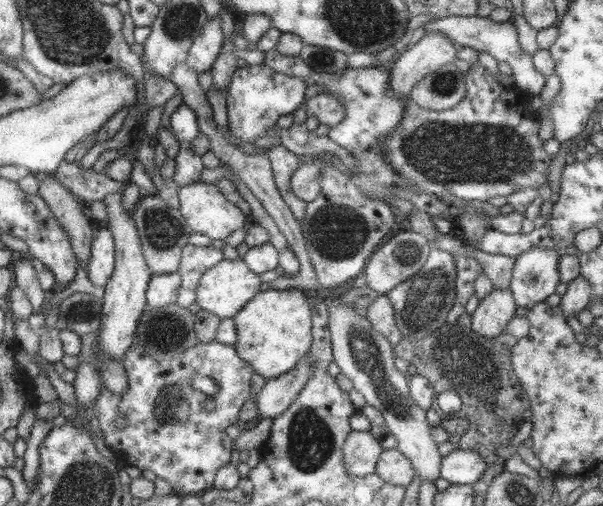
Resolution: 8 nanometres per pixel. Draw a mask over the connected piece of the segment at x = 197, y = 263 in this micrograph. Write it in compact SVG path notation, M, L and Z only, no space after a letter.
M187 243L180 253L180 262L177 268L181 281L179 284L176 304L187 308L195 302L195 288L199 278L210 267L213 267L222 257L221 250L213 246L197 247Z

